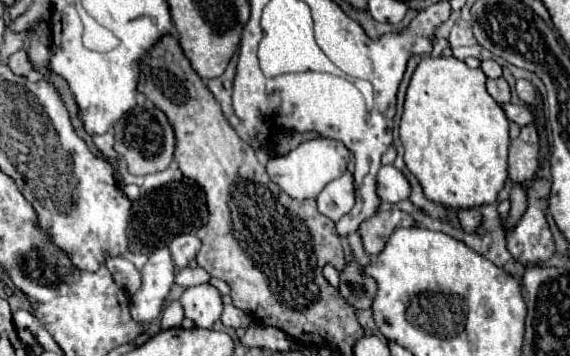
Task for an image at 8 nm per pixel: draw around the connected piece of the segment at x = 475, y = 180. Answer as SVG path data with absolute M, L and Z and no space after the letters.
M426 56L418 62L410 86L406 90L404 112L400 120L400 140L404 146L404 162L420 180L426 198L452 208L474 208L492 204L508 178L508 118L502 106L486 90L486 74L482 68L470 68L456 56Z

